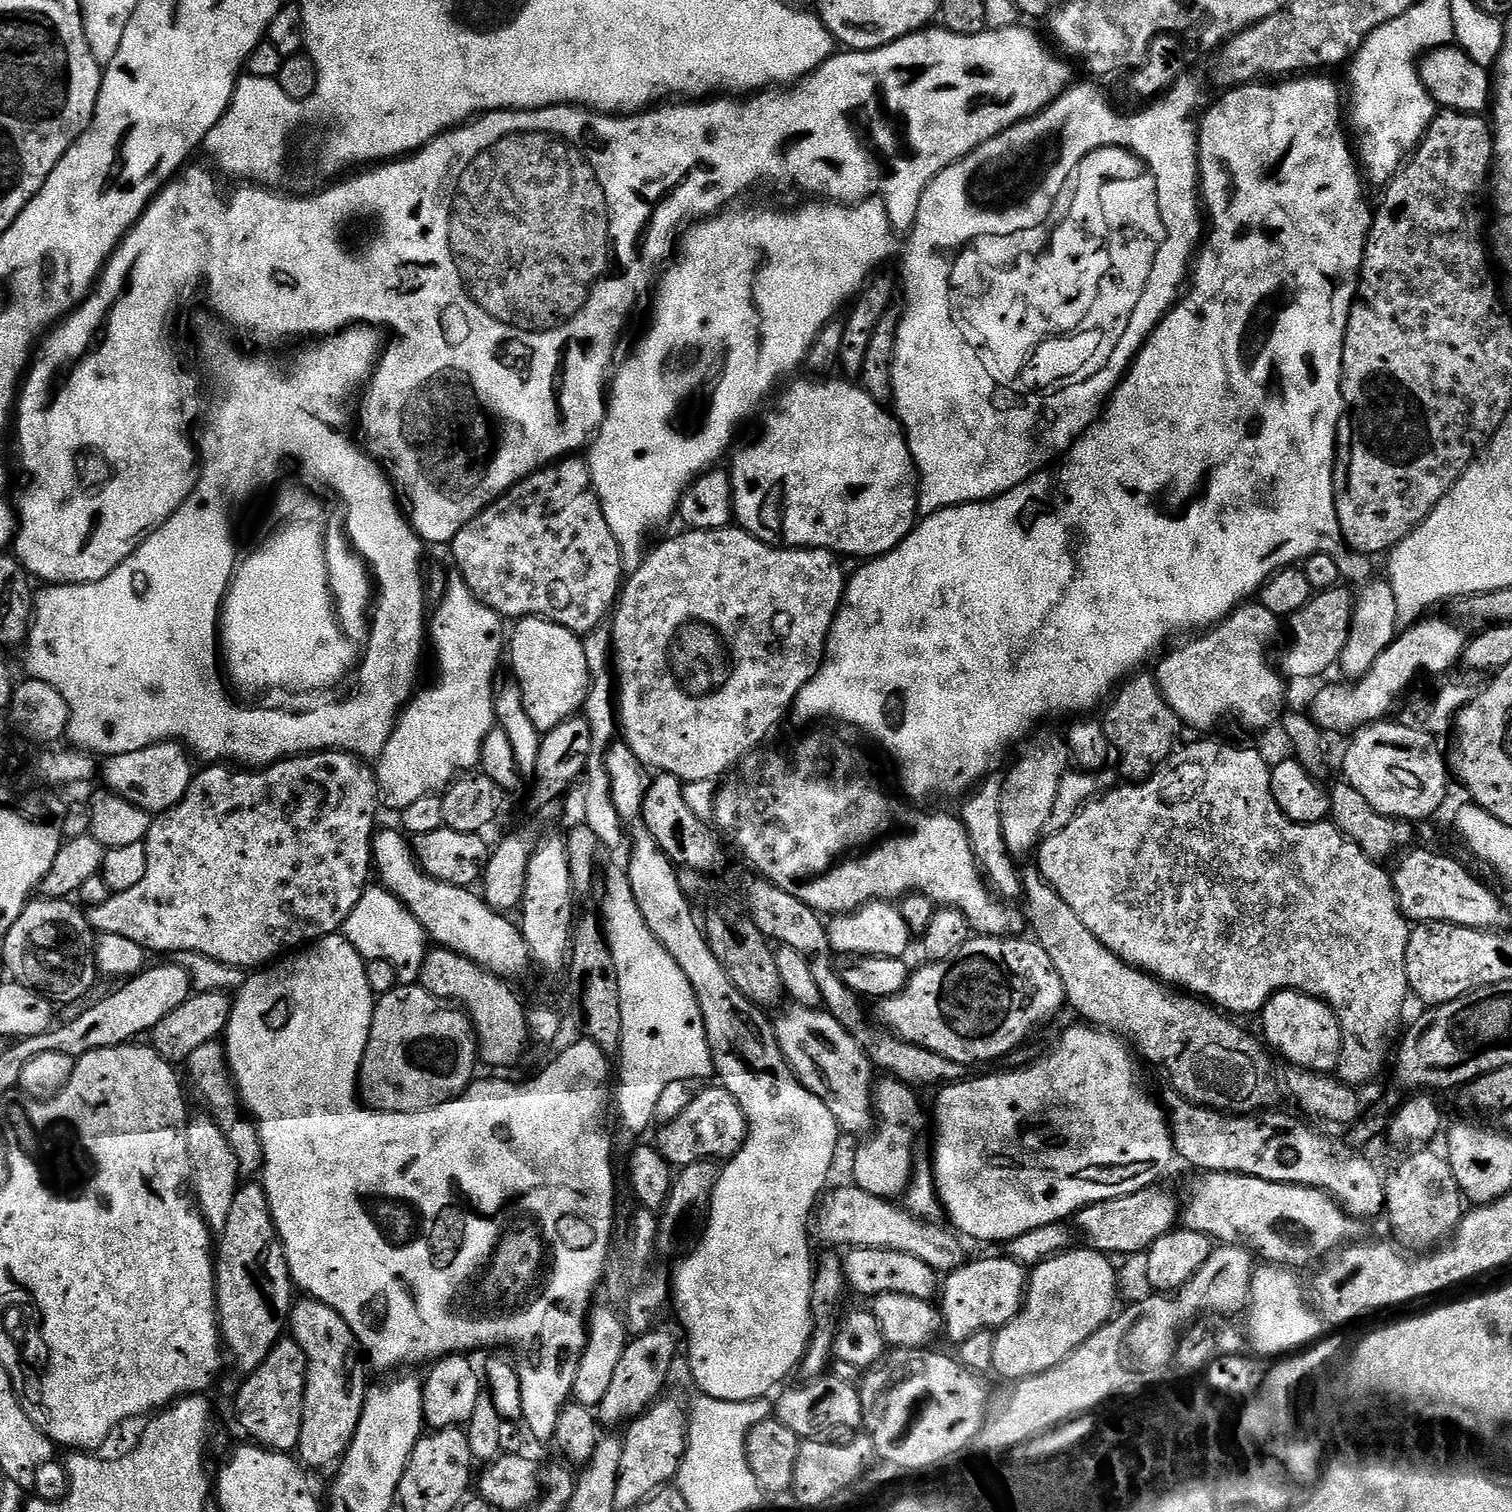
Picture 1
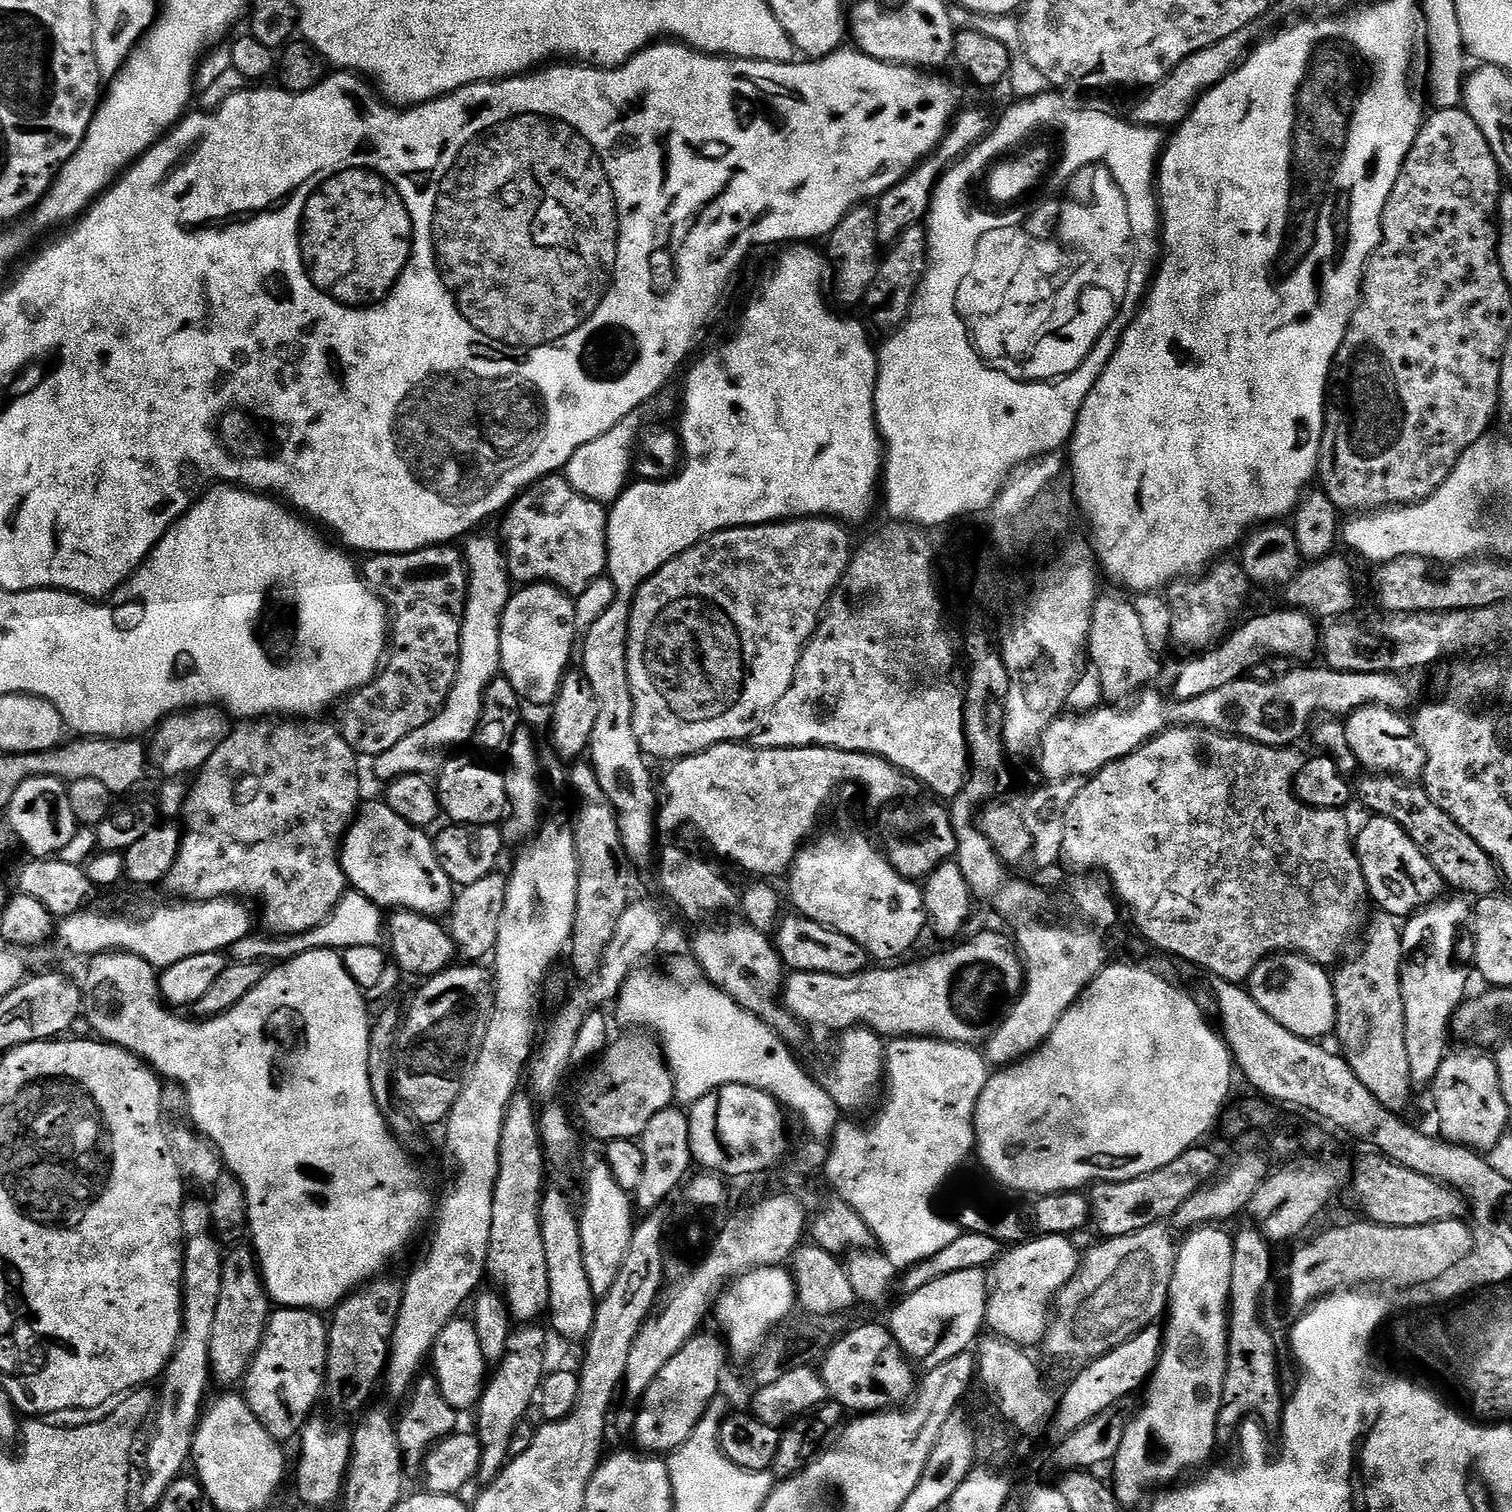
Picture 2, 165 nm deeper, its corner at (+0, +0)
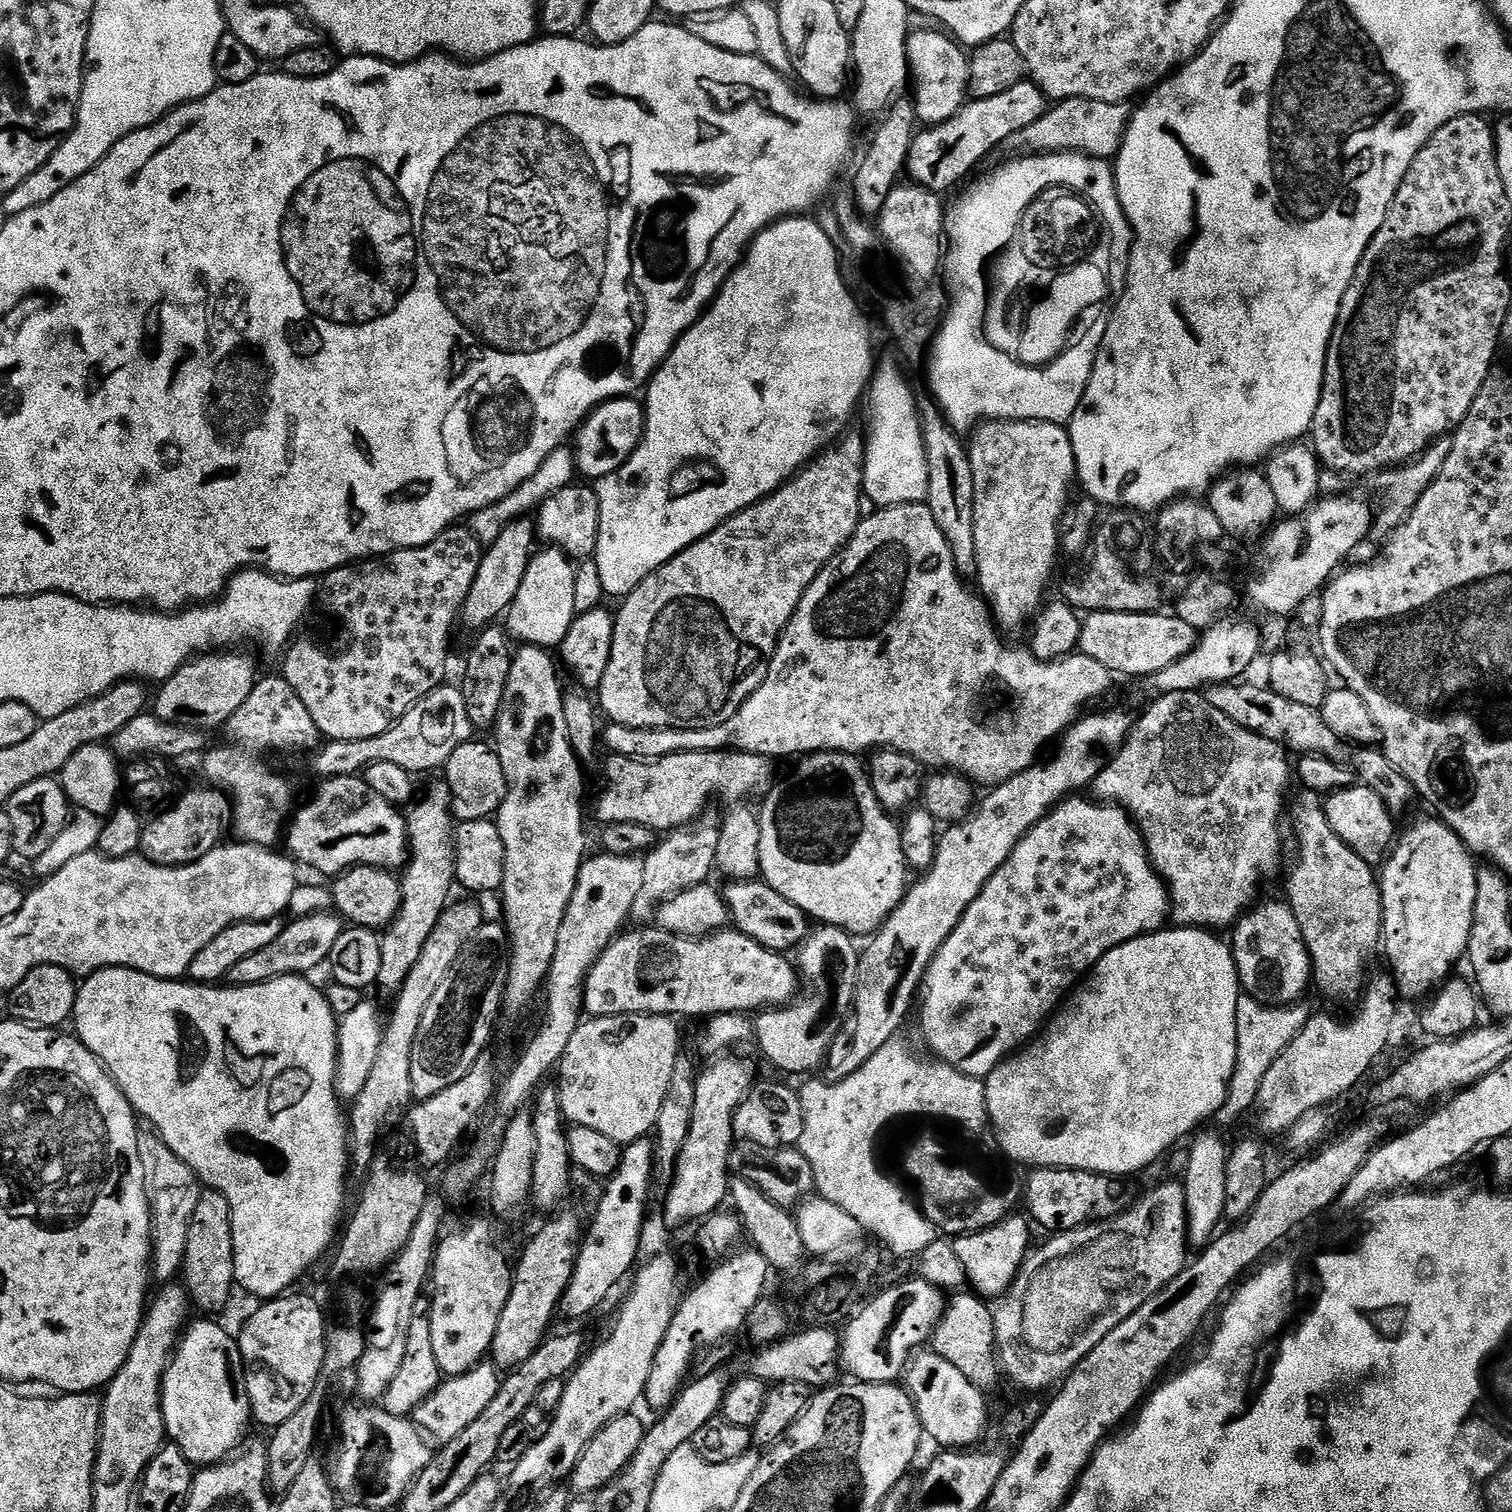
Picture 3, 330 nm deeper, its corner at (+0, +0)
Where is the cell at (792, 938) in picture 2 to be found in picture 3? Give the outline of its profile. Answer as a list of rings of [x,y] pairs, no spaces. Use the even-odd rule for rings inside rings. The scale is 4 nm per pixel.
[[[760,878],[733,880],[725,885],[722,888],[722,897],[735,931],[746,934],[746,938],[754,938],[754,942],[781,954],[791,953],[791,948],[792,951],[799,949],[804,943],[810,931],[809,917],[798,910],[794,902],[782,898],[778,890],[774,890]]]

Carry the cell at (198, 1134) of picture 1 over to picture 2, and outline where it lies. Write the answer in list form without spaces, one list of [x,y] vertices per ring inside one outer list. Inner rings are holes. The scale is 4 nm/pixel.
[[[189,1199],[180,1213],[184,1227],[184,1329],[176,1341],[172,1360],[164,1370],[164,1393],[159,1393],[158,1407],[154,1412],[156,1433],[149,1438],[148,1453],[144,1456],[148,1477],[140,1488],[140,1496],[148,1510],[155,1509],[170,1485],[181,1479],[183,1472],[180,1471],[189,1467],[192,1459],[196,1426],[200,1423],[202,1409],[206,1404],[204,1391],[212,1380],[210,1333],[214,1330],[218,1294],[222,1294],[225,1253],[216,1238],[211,1207],[205,1201],[203,1204],[200,1200]]]

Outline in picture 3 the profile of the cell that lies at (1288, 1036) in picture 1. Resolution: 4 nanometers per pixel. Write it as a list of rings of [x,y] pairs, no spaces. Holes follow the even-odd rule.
[[[1283,899],[1264,900],[1248,909],[1239,920],[1236,921],[1230,932],[1232,956],[1236,959],[1236,969],[1240,975],[1241,989],[1247,995],[1254,997],[1258,1002],[1273,1006],[1287,1006],[1295,1004],[1300,996],[1307,990],[1308,984],[1313,983],[1312,959],[1302,938],[1302,930],[1298,930],[1298,922],[1292,913],[1292,907]]]

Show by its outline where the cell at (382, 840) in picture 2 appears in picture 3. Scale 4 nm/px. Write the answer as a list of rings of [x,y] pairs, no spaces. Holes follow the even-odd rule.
[[[334,776],[323,781],[324,784],[312,796],[305,808],[297,807],[286,828],[287,851],[301,865],[321,872],[327,878],[335,878],[347,868],[361,864],[367,868],[403,869],[408,858],[408,826],[403,815],[382,794],[374,794],[368,783],[360,776]]]

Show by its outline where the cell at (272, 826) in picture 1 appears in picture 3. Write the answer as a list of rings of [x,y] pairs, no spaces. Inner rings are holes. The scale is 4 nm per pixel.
[[[283,675],[268,676],[257,679],[254,690],[234,710],[226,725],[226,733],[232,739],[232,744],[224,744],[221,748],[215,746],[207,749],[204,760],[204,776],[209,785],[219,788],[220,791],[228,793],[231,801],[231,831],[236,831],[235,839],[246,844],[256,844],[260,848],[272,848],[276,843],[281,843],[282,829],[289,823],[297,803],[296,792],[292,784],[280,772],[275,772],[266,761],[260,760],[267,752],[304,752],[315,749],[321,743],[322,737],[318,726],[314,726],[314,718],[306,711],[306,705],[302,698],[294,694],[290,682],[286,682]]]

